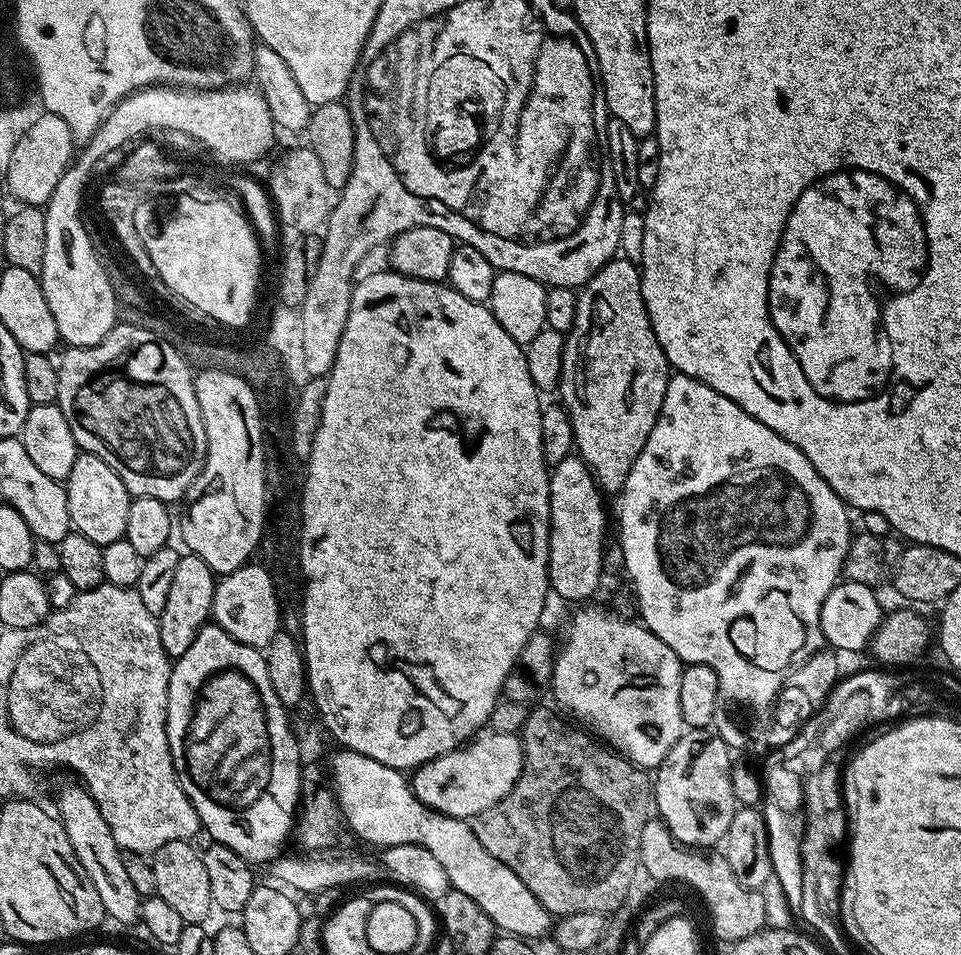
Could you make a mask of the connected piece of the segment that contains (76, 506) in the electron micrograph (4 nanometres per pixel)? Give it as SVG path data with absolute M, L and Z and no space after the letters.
M80 452L66 481L68 509L72 528L86 534L90 542L106 545L115 540L125 539L126 518L130 514L133 497L126 490L122 478L102 458L89 452Z

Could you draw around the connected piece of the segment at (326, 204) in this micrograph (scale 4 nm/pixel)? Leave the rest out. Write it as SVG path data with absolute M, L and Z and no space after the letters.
M301 146L282 153L280 161L273 166L272 173L266 179L266 188L281 225L292 220L301 234L312 234L325 227L332 212L334 189L330 182L326 182L322 174L322 162L318 162L318 154L314 154L312 148Z

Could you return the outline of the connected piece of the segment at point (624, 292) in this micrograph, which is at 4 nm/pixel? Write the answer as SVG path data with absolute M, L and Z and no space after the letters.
M613 258L609 264L602 266L602 270L598 270L598 274L594 274L594 278L590 278L584 283L584 287L579 289L572 329L564 337L564 361L562 362L562 374L558 385L558 393L560 392L560 396L558 396L559 403L563 404L567 410L570 426L574 430L575 451L583 460L584 465L592 471L596 483L608 494L611 494L611 492L612 494L619 494L623 490L626 478L630 474L630 466L634 466L634 458L638 458L638 454L642 454L642 450L646 446L646 438L650 438L650 430L654 430L654 422L662 410L662 398L666 398L666 386L670 379L668 359L654 334L654 326L650 322L650 314L646 310L646 302L642 298L640 269L633 261L631 264L628 260L620 259Z

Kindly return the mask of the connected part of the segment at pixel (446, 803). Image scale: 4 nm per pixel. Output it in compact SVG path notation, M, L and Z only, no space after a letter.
M484 732L467 744L413 771L410 783L425 807L446 817L471 820L500 802L524 769L524 745L518 734Z

